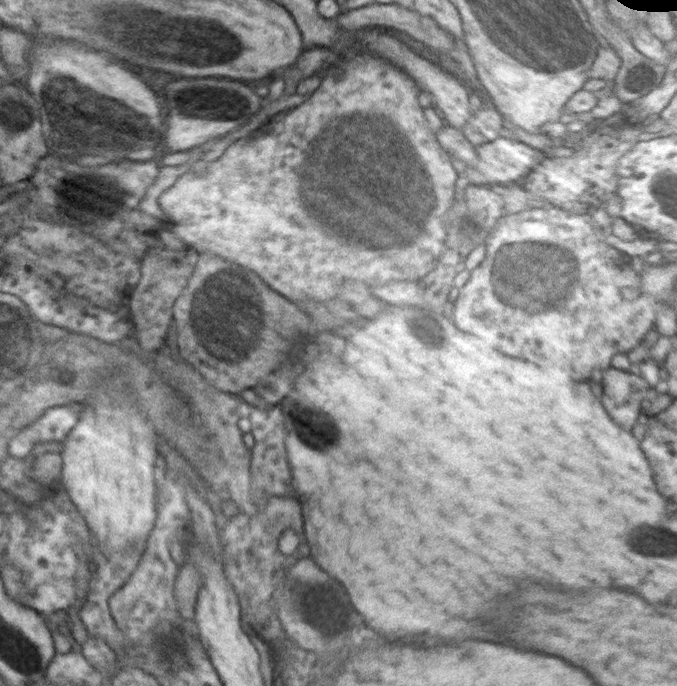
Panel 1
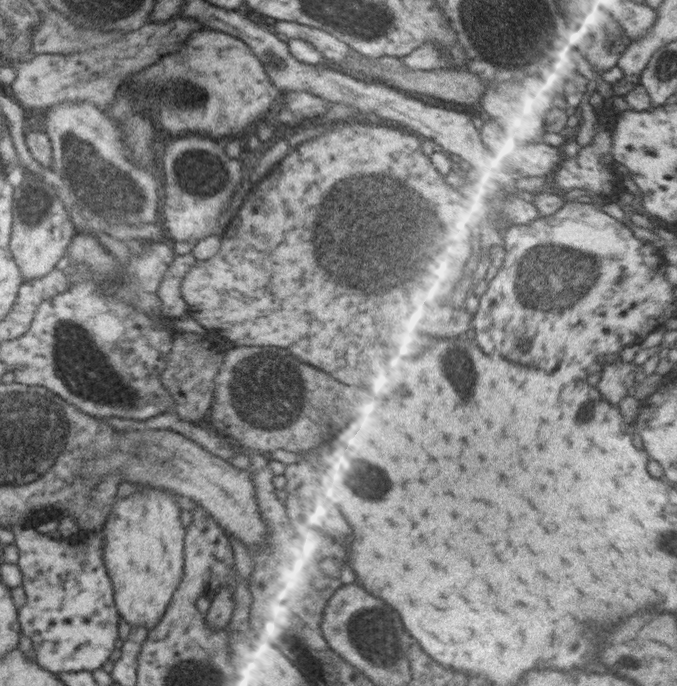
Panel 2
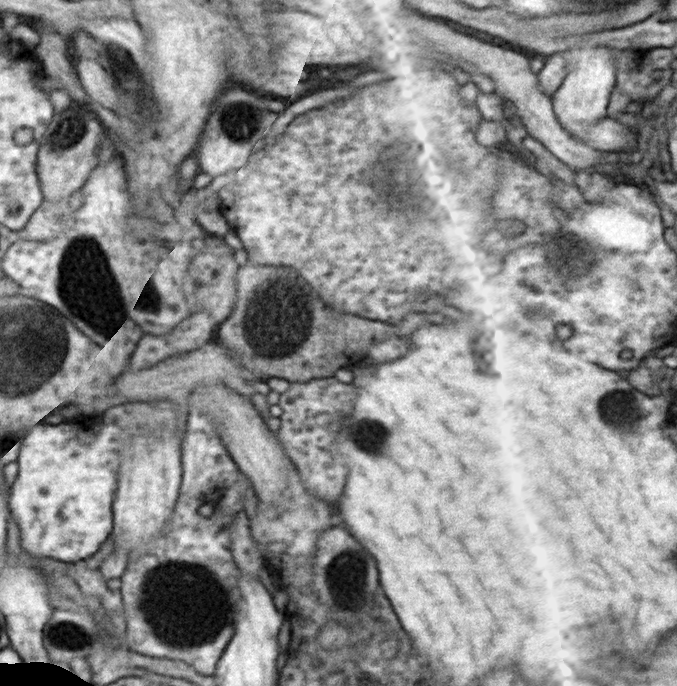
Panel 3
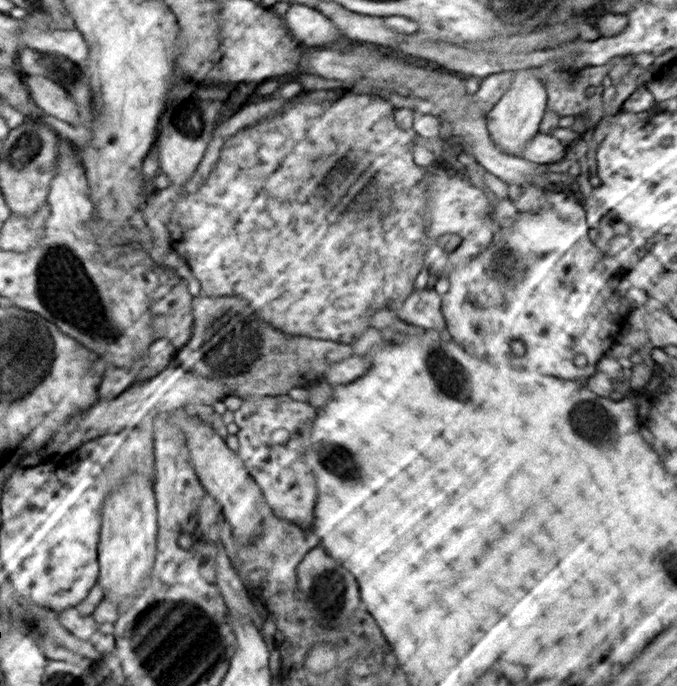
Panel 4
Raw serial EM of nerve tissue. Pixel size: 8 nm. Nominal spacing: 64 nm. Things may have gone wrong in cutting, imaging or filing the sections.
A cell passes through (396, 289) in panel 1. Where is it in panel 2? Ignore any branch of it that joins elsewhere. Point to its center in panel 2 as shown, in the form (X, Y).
(439, 322)

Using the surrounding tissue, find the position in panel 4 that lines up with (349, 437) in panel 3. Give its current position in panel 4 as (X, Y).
(311, 456)

